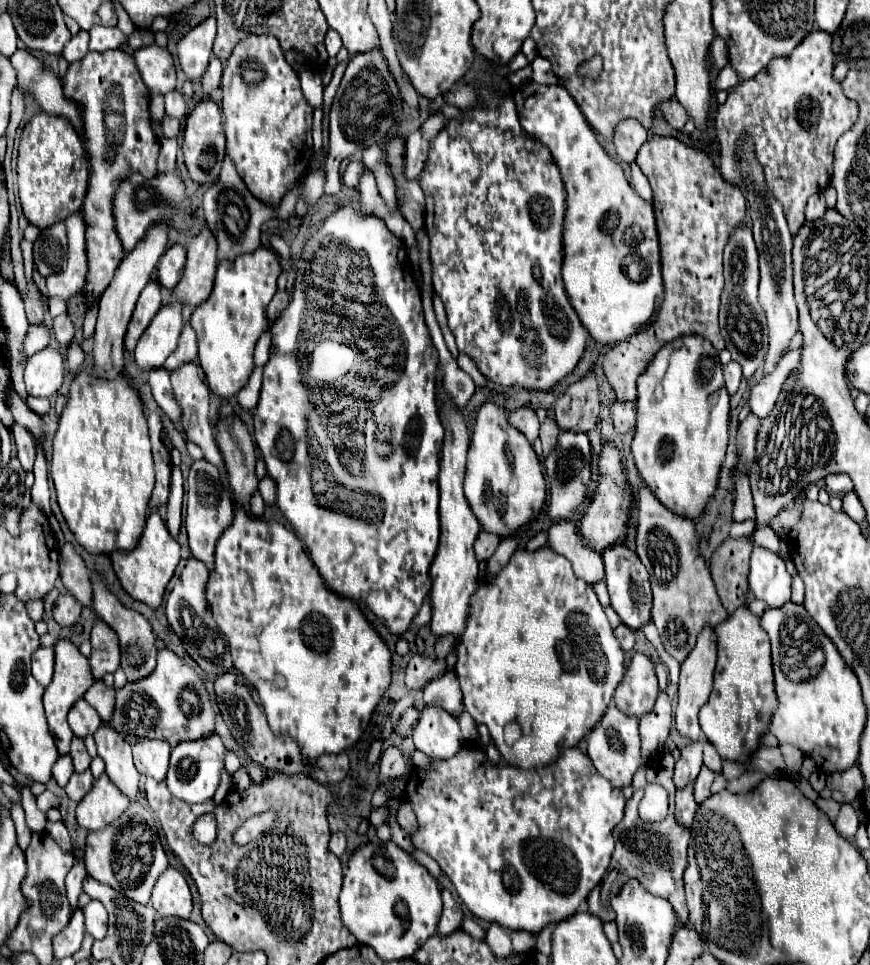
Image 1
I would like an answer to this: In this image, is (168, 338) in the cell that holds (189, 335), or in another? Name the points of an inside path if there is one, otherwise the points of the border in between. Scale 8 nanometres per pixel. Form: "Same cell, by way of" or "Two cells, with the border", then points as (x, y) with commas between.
Two cells, with the border (164, 365), (168, 356), (176, 349), (185, 324)

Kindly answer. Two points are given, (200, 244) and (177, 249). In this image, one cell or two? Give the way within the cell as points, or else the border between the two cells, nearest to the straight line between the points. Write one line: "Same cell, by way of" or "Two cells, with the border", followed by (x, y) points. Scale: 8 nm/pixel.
Two cells, with the border (173, 289), (175, 288), (175, 285), (178, 284), (178, 282), (182, 279), (183, 269), (185, 268), (187, 260), (187, 248)

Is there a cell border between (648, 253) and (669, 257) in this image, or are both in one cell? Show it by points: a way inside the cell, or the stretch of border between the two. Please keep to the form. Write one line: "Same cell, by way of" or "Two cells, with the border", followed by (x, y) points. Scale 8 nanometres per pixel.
Two cells, with the border (639, 333), (639, 331), (642, 331), (655, 320), (655, 315), (657, 315), (657, 311), (661, 308), (664, 295), (659, 236), (653, 203)

